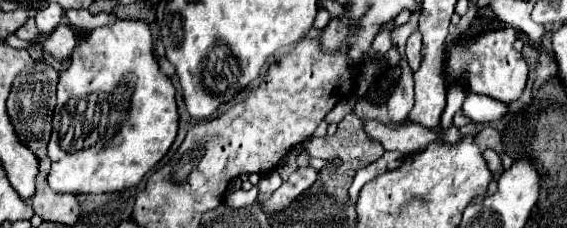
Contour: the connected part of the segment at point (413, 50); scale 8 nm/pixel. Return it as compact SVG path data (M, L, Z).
M414 32L406 42L406 58L412 70L418 70L420 66L420 50L422 50L422 34Z

